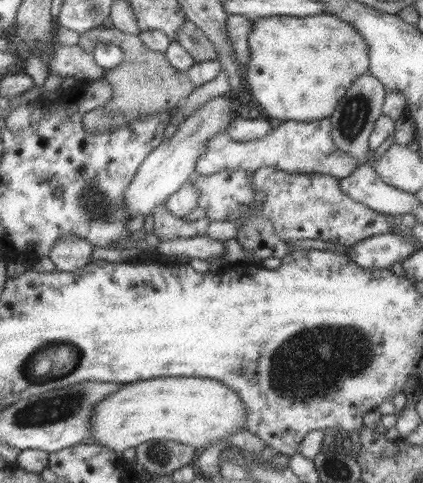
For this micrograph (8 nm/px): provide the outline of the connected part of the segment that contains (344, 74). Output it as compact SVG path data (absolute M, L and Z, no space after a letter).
M270 16L253 22L248 32L250 58L244 65L244 82L257 106L276 123L329 117L350 84L368 72L366 43L354 26L334 16Z

